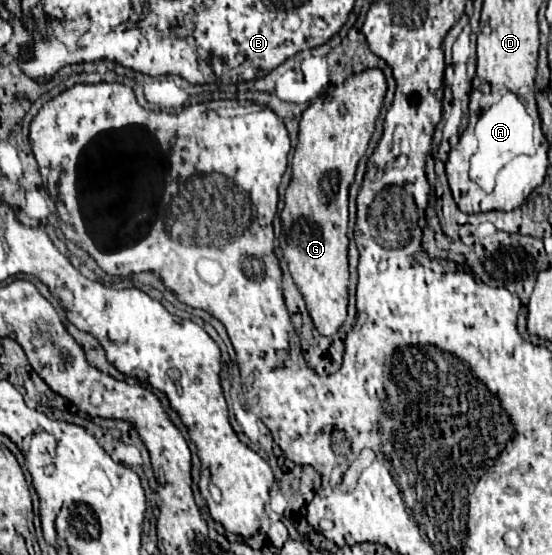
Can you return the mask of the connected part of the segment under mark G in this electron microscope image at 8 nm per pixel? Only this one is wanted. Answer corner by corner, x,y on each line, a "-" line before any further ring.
378,68
364,70
350,76
344,84
332,88
318,96
300,118
298,144
292,158
292,180
284,194
282,220
282,252
288,262
294,284
306,300
308,314
316,330
324,336
332,336
346,320
348,306
348,186
354,180
358,160
364,156
370,136
374,132
374,122
382,110
386,94
386,78

